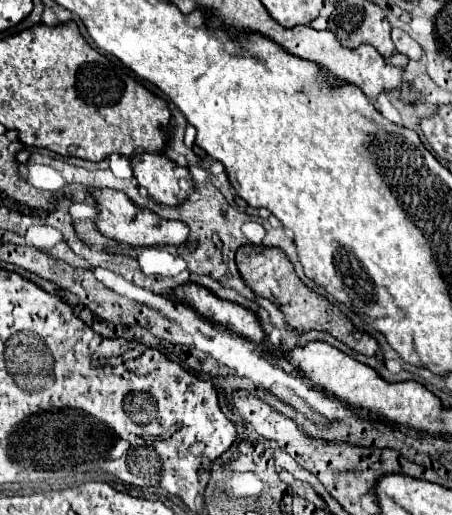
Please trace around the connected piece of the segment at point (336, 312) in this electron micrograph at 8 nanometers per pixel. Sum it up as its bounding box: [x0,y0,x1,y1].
[236,245,380,357]

